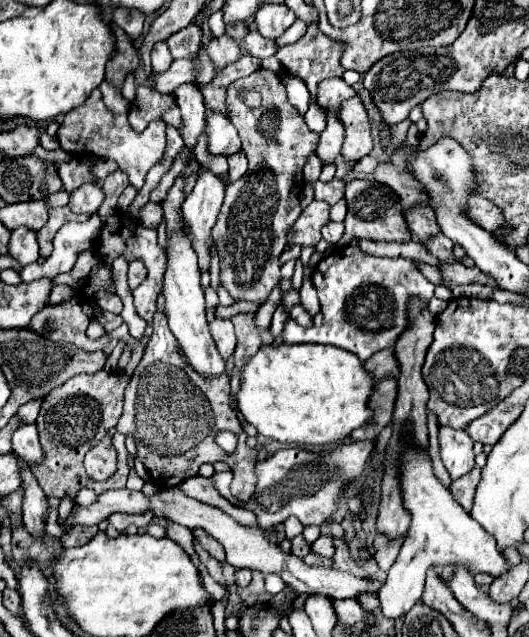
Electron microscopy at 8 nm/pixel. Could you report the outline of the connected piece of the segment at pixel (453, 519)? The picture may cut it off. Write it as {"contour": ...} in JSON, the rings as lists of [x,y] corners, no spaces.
{"contour":[[[412,446],[404,452],[400,480],[404,492],[404,506],[412,514],[412,524],[408,538],[404,540],[400,554],[388,572],[384,590],[378,592],[384,618],[398,620],[410,612],[410,608],[422,596],[428,566],[458,564],[472,570],[474,574],[484,572],[492,578],[500,578],[510,570],[510,564],[498,550],[496,540],[492,540],[492,536],[488,536],[488,532],[484,532],[484,528],[476,520],[472,520],[472,516],[464,512],[460,504],[456,504],[450,490],[446,490],[432,474],[430,456],[426,452],[414,450]]]}

